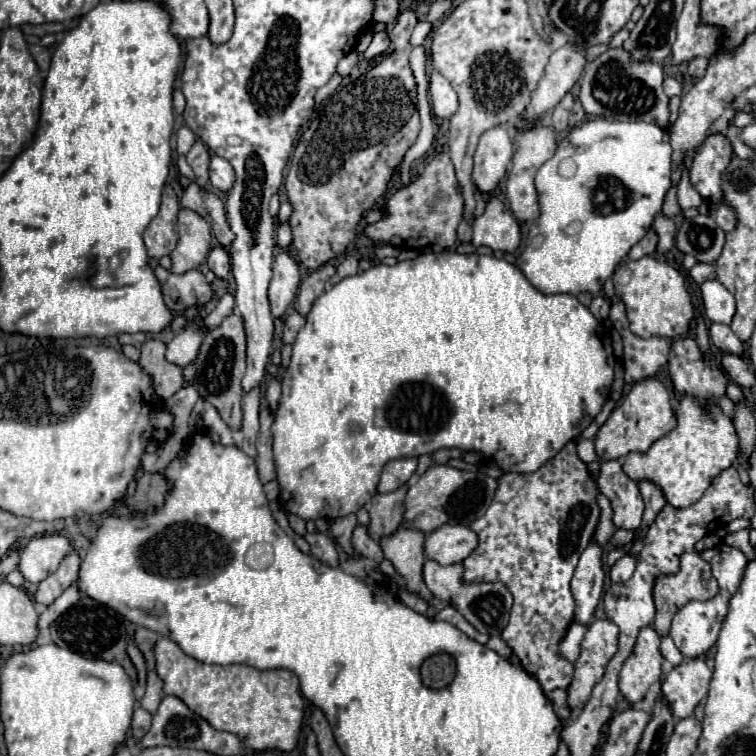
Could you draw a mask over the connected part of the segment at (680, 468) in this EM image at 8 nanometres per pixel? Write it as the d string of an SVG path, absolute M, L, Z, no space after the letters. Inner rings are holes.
M683 396L675 410L675 418L677 426L663 438L653 442L647 452L629 452L625 456L623 470L635 482L655 482L663 490L671 506L687 508L705 494L705 490L719 472L727 470L735 462L739 438L729 416L711 400L703 406L697 398Z

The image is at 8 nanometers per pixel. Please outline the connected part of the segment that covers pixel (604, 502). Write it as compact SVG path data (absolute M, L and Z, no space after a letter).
M603 494L597 496L597 504L601 508L601 518L599 518L599 526L597 526L597 532L595 532L595 540L599 544L607 544L607 540L615 532L615 526L613 526L613 510L611 510L609 500Z

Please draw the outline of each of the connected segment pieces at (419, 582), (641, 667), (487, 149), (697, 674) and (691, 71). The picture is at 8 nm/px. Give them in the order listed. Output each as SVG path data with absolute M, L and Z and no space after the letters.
M399 526L397 532L393 532L391 536L379 538L379 546L383 548L385 558L393 562L407 592L419 594L425 602L429 602L433 600L433 596L423 584L423 564L425 564L423 542L425 542L423 532L405 526Z
M643 626L631 656L623 662L619 690L631 704L641 702L649 686L661 678L663 656L659 654L659 642L661 636L651 626Z
M501 126L487 130L475 152L475 166L471 174L475 180L475 190L481 194L491 194L499 186L501 178L505 178L511 156L513 146L509 132Z
M693 658L675 666L663 678L663 696L667 698L669 708L677 718L691 716L695 706L707 696L711 674L713 672L701 658Z
M697 56L695 60L689 60L689 62L687 62L687 74L689 74L689 76L693 76L693 78L699 78L699 76L703 76L703 74L705 74L707 64L709 64L709 60L707 60L707 58Z

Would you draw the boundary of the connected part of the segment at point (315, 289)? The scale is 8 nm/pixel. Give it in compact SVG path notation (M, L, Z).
M325 264L321 268L317 268L311 276L307 276L301 284L299 284L299 294L297 294L297 300L295 300L295 310L299 314L307 314L311 310L311 304L313 300L323 292L325 288L325 282L335 274L335 268L333 264Z

